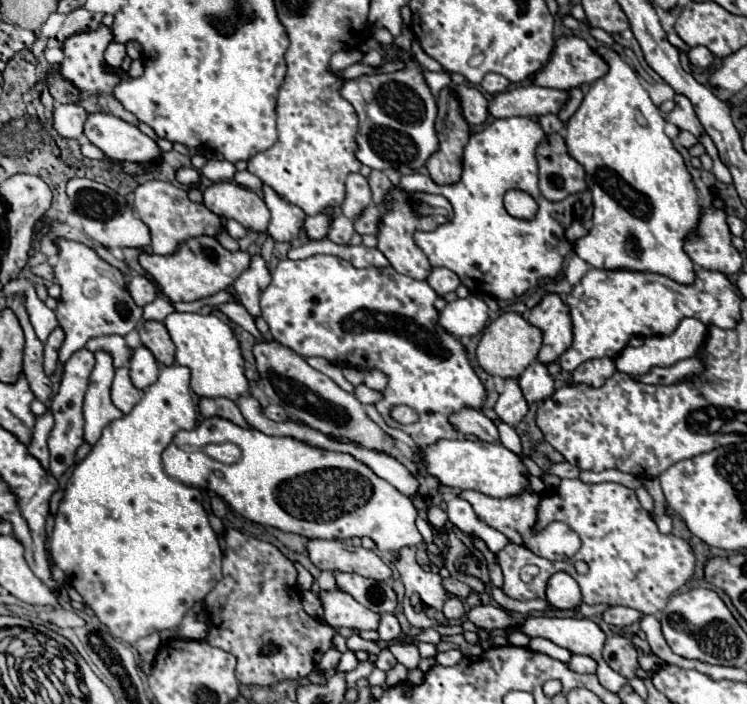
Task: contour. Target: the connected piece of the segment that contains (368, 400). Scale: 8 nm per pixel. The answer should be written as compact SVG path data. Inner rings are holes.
M360 384L360 386L356 386L356 388L354 388L354 396L356 396L362 404L376 404L376 402L382 398L382 394L380 394L380 392L370 390L370 388L368 388L368 386L364 386L364 384Z

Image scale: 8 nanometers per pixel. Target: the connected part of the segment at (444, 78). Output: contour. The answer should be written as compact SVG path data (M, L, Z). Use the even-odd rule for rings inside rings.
M426 68L422 70L422 76L424 76L424 80L426 80L426 84L428 84L428 88L430 88L430 92L434 94L434 96L438 96L438 92L442 90L442 88L446 88L446 86L450 86L450 76L442 70L442 72L428 72Z

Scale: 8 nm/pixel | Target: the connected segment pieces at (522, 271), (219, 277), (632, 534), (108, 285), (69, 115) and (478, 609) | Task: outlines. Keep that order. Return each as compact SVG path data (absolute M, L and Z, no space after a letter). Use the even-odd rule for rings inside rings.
M498 118L482 132L470 136L470 142L464 150L464 172L460 182L440 186L434 184L430 176L416 172L402 176L396 184L396 188L406 194L428 192L440 194L448 198L448 202L454 202L454 220L440 224L432 232L414 232L414 240L434 268L450 268L476 296L514 300L532 288L540 278L558 276L562 270L562 258L572 248L566 244L564 230L572 222L572 206L578 196L572 194L562 202L550 202L542 198L538 190L538 164L534 158L534 150L542 138L544 130L530 118ZM506 190L528 192L540 206L536 218L512 218L502 204Z
M198 236L190 238L174 254L168 256L156 256L156 254L140 254L140 264L150 276L160 284L162 292L172 302L194 302L208 296L214 296L220 290L226 290L234 284L238 274L250 266L250 254L248 252L230 252L220 246L216 238L210 236Z
M562 480L562 484L558 488L554 488L548 494L542 494L540 498L540 506L538 506L538 522L536 526L548 526L552 520L560 520L564 524L568 524L582 540L582 548L578 550L578 554L574 554L572 560L564 560L564 562L550 562L546 558L534 556L534 552L530 552L526 546L518 546L518 544L506 544L500 552L498 552L498 564L502 568L504 574L504 592L510 598L516 600L530 600L530 598L542 598L544 596L544 588L546 582L552 574L556 572L568 572L582 588L582 596L584 596L584 604L620 604L620 606L628 606L628 608L636 608L642 614L656 614L658 610L662 610L668 602L668 598L680 588L684 586L690 576L694 574L694 552L688 544L680 544L682 548L678 548L674 542L684 542L678 536L672 534L660 534L656 528L656 522L652 520L652 516L640 506L636 492L622 486L622 484L614 484L614 482L604 482L604 484L584 484L582 480ZM576 560L584 560L588 564L588 574L578 574L574 570L574 562ZM526 564L536 564L540 568L538 576L530 582L524 584L518 576L520 568Z
M56 238L54 244L58 248L54 278L56 284L60 284L62 288L56 308L56 318L66 334L64 344L60 348L60 364L66 364L68 358L76 350L84 348L90 338L108 336L108 334L126 336L130 330L138 328L144 322L144 318L142 318L142 308L136 306L136 302L130 298L126 278L118 268L110 266L86 244L66 238Z
M56 104L54 106L54 126L64 138L78 138L84 132L84 122L88 112L80 104Z
M474 606L468 612L468 620L482 630L508 630L514 626L510 614L500 606Z

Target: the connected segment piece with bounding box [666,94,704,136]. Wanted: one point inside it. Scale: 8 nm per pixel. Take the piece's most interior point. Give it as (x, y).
(683, 116)

